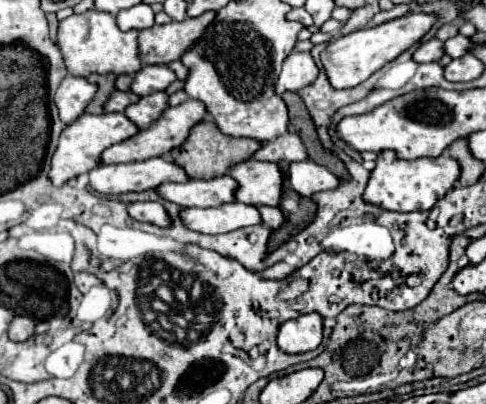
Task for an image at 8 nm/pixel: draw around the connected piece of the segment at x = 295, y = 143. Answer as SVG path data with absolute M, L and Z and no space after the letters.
M285 132L269 142L261 142L261 148L253 154L255 160L265 160L265 162L299 162L299 160L307 160L305 154L305 146L301 146L301 138L297 138L297 134Z

